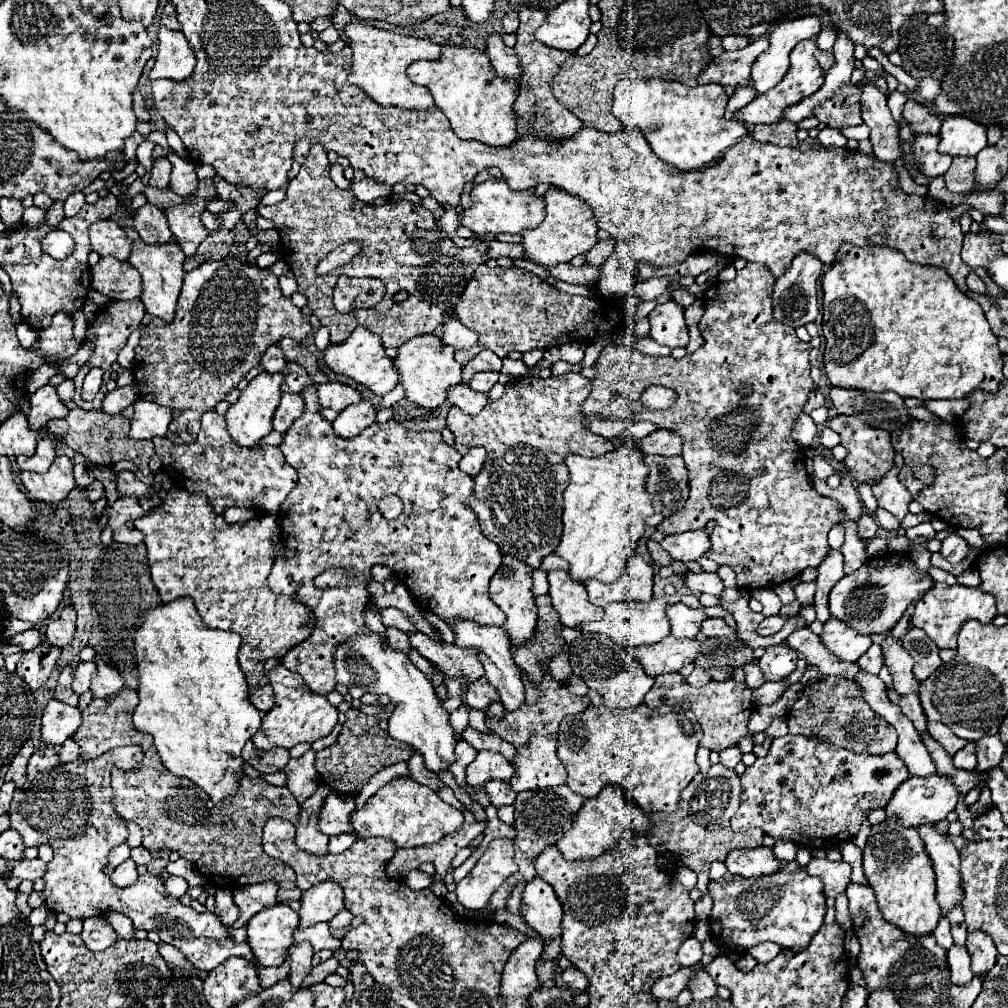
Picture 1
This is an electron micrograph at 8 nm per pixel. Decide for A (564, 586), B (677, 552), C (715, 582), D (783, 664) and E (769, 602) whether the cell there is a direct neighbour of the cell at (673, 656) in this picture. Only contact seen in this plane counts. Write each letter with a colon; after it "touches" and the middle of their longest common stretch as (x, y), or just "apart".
A: apart
B: apart
C: apart
D: apart
E: apart

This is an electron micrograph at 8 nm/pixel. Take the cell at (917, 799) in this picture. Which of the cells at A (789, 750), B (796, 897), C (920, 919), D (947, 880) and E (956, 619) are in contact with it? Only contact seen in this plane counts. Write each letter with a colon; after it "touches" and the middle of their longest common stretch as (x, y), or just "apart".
A: touches (895, 789)
B: apart
C: touches (901, 824)
D: touches (927, 821)
E: apart

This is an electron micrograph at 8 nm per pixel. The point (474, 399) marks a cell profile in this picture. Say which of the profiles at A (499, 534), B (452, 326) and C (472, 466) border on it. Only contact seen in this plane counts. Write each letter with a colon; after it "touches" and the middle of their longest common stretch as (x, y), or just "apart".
A: touches (467, 413)
B: apart
C: apart

